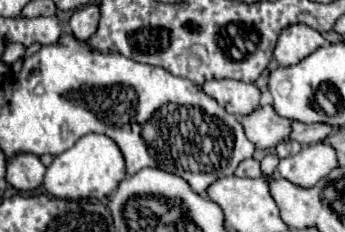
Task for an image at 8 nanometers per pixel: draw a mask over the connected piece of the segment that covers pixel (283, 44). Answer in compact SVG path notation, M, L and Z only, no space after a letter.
M292 24L280 32L274 48L274 58L280 66L292 66L318 50L324 42L326 40L318 30L306 24Z

